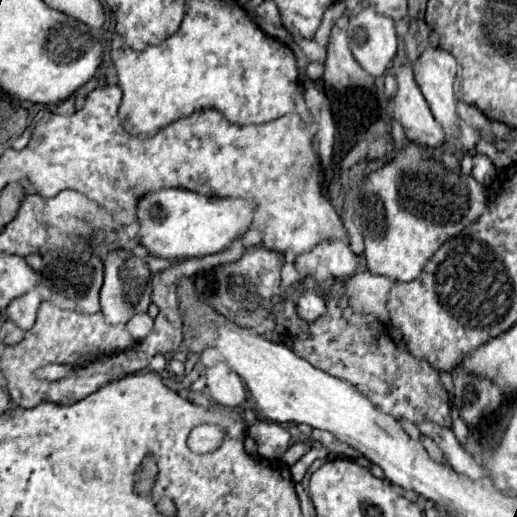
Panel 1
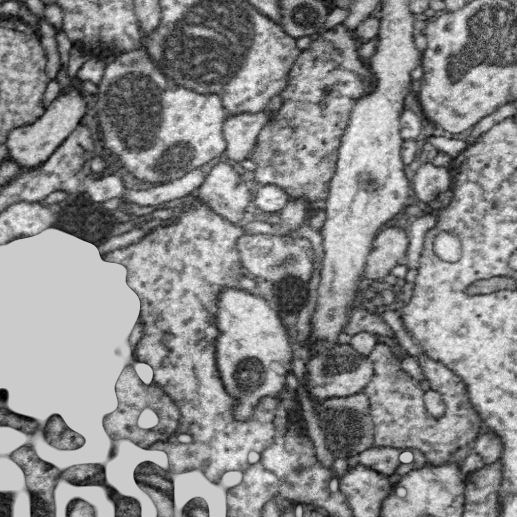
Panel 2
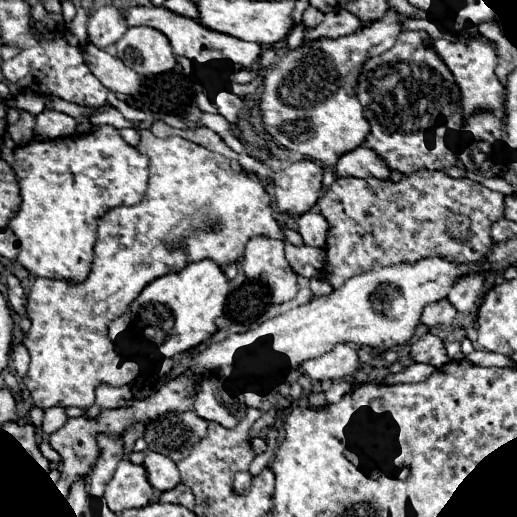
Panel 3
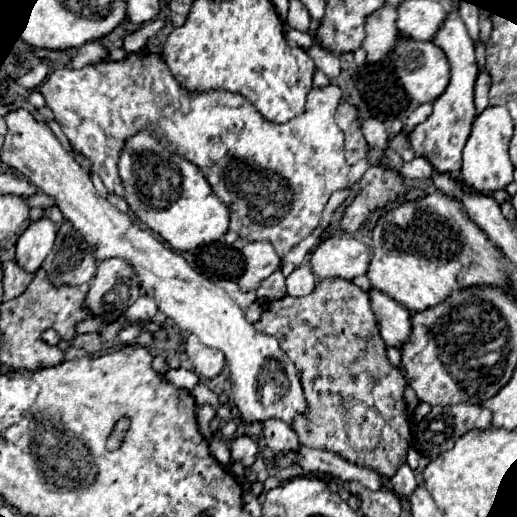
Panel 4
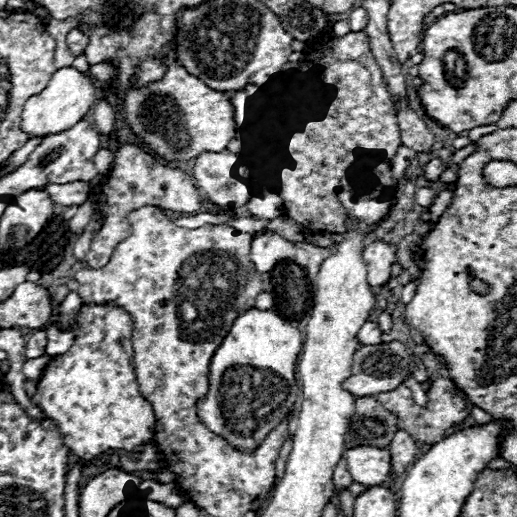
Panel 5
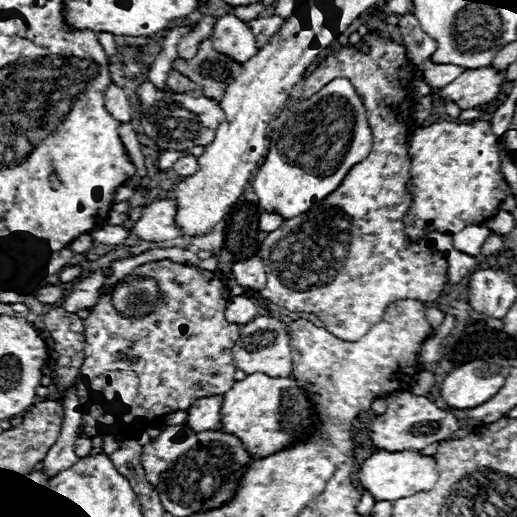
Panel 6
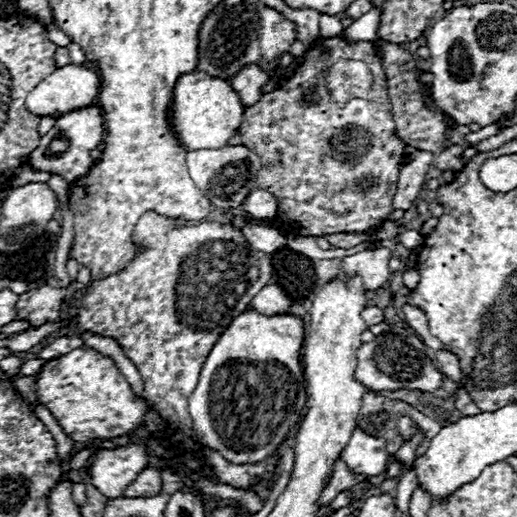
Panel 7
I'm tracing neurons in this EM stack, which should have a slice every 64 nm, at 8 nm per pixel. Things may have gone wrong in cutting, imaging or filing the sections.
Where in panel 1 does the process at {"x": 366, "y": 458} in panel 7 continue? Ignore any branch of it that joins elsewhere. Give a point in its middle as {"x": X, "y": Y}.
{"x": 19, "y": 312}

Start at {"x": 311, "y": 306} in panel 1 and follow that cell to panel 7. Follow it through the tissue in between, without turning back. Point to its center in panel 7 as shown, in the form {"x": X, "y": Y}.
{"x": 261, "y": 204}

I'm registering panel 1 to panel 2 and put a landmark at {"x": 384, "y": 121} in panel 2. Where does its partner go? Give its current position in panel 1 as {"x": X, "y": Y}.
{"x": 345, "y": 423}

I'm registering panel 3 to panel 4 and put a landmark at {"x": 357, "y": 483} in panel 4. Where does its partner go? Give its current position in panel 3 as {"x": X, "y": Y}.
{"x": 505, "y": 255}

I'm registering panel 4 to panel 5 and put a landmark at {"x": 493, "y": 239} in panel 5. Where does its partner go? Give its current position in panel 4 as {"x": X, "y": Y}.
{"x": 152, "y": 471}

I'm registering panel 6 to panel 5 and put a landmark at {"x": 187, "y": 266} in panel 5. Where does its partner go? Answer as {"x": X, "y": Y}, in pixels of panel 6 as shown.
{"x": 325, "y": 279}

